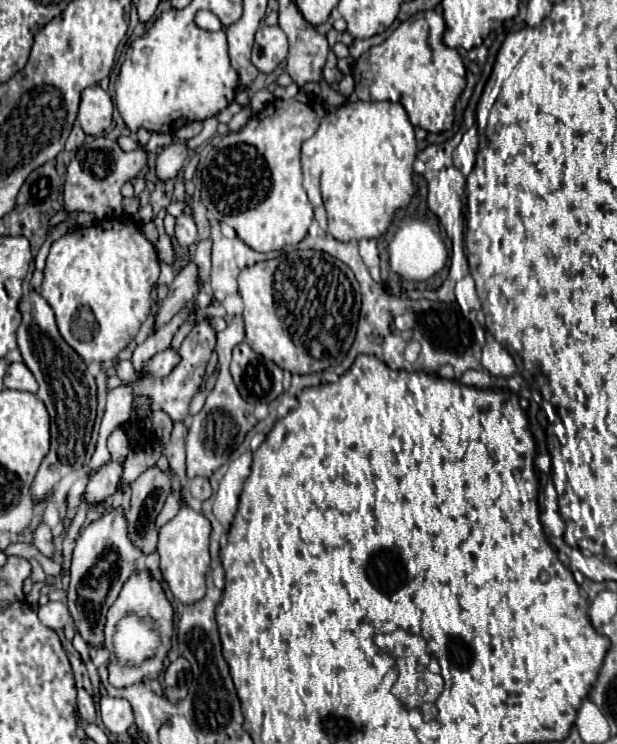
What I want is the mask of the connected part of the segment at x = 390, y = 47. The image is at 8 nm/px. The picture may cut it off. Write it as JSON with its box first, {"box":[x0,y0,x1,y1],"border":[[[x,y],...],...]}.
{"box":[352,10,466,132],"border":[[[434,10],[416,12],[408,20],[404,20],[384,44],[370,48],[370,52],[354,62],[352,76],[356,80],[356,96],[364,102],[378,102],[378,100],[398,100],[406,108],[412,126],[424,128],[426,132],[446,132],[452,128],[454,122],[454,104],[466,86],[466,68],[460,54],[454,48],[446,48],[442,44],[444,32],[444,18]]]}

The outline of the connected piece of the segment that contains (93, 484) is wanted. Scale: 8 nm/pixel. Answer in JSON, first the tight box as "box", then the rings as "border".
{"box":[86,458,124,504],"border":[[[114,458],[108,464],[98,468],[98,472],[90,478],[90,482],[86,486],[88,504],[90,502],[102,502],[114,494],[118,482],[120,482],[120,476],[122,476],[122,468],[124,468],[122,462],[118,462]]]}

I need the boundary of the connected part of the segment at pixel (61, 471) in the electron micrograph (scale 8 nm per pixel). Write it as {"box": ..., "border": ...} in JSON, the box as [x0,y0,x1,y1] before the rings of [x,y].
{"box":[18,292,96,502],"border":[[[28,292],[28,296],[22,298],[20,312],[22,324],[18,328],[18,348],[22,352],[24,364],[32,370],[38,382],[36,396],[48,408],[52,426],[50,452],[42,460],[40,470],[30,488],[34,502],[42,502],[46,500],[46,496],[52,494],[54,486],[66,474],[74,472],[84,464],[86,442],[90,442],[92,426],[96,420],[96,382],[86,372],[84,360],[62,340],[50,304],[38,292]]]}

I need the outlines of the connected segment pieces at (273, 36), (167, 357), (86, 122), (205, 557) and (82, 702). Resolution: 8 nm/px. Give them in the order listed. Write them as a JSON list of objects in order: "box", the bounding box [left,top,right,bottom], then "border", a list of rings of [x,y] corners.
[{"box":[252,26,288,72],"border":[[[262,26],[256,32],[256,42],[252,48],[252,64],[264,72],[274,72],[280,62],[286,60],[288,54],[288,40],[280,26]]]},{"box":[144,348,178,378],"border":[[[166,348],[158,352],[152,360],[148,360],[144,370],[148,370],[154,378],[162,378],[162,376],[168,376],[176,366],[178,366],[178,350]]]},{"box":[78,86,112,136],"border":[[[90,86],[82,90],[78,122],[86,134],[96,136],[104,132],[112,122],[112,110],[112,98],[100,86]]]},{"box":[158,506,210,604],"border":[[[182,506],[178,514],[160,528],[158,534],[158,554],[160,572],[172,592],[172,596],[182,604],[194,604],[206,594],[206,570],[210,566],[210,522],[204,514],[194,512],[190,506]]]},{"box":[78,688,96,724],"border":[[[84,688],[78,690],[78,710],[80,710],[82,720],[86,720],[86,722],[90,722],[90,724],[96,720],[96,706],[94,706],[94,700],[92,700],[92,696],[90,696]]]}]

